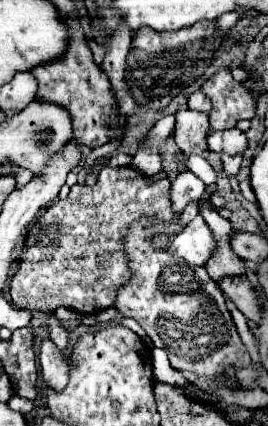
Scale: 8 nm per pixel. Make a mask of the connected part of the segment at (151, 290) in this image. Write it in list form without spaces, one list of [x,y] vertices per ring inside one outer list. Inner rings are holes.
[[[182,172],[172,180],[172,188],[170,188],[170,198],[172,198],[172,210],[174,210],[174,218],[164,222],[164,220],[154,220],[154,218],[140,218],[134,220],[134,224],[128,228],[126,238],[124,238],[124,252],[128,254],[128,266],[130,266],[130,284],[124,284],[118,288],[116,292],[116,308],[122,316],[130,316],[134,318],[150,336],[152,344],[156,348],[164,348],[170,360],[170,366],[174,370],[186,370],[192,372],[196,376],[210,376],[210,380],[220,380],[228,376],[228,370],[240,370],[240,368],[248,368],[250,366],[250,354],[246,352],[246,346],[242,344],[236,326],[232,322],[232,316],[224,304],[224,294],[218,288],[218,284],[214,284],[214,280],[208,276],[206,268],[198,268],[198,266],[190,266],[190,264],[182,264],[182,266],[168,266],[172,264],[172,256],[168,256],[166,246],[154,246],[152,238],[156,234],[168,234],[168,236],[176,236],[184,230],[184,226],[180,224],[180,214],[182,210],[192,202],[192,200],[200,200],[204,194],[204,182],[200,178],[196,178],[190,172]]]

